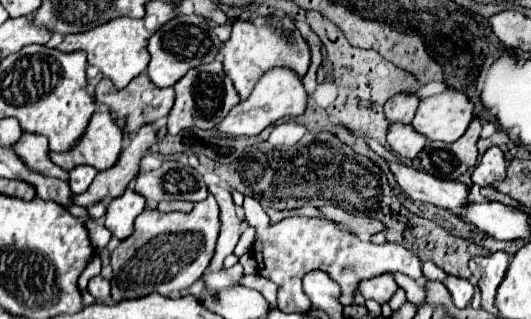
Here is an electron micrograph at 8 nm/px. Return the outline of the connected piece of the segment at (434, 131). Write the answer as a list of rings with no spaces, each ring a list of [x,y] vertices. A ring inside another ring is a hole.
[[[449,89],[445,93],[421,99],[411,125],[429,141],[453,143],[465,133],[471,119],[473,101],[465,93]]]

